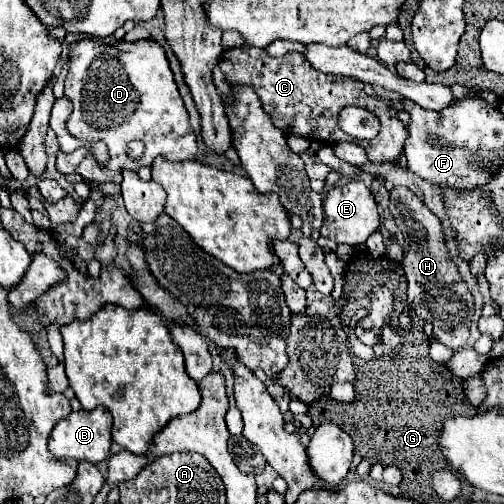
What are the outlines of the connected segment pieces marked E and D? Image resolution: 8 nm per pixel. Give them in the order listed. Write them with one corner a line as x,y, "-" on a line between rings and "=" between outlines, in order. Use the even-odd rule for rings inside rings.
350,180
348,184
334,186
328,190
324,198
324,222
322,222
322,232
334,240
336,244
348,244
348,246
358,246
368,240
372,232
378,230
380,216
376,210
374,194
362,180
=
90,38
72,44
64,96
74,104
74,112
68,118
70,134
84,142
96,142
98,138
104,140
110,160
106,166
96,166
88,148
76,148
72,154
58,152
56,168
62,174
80,174
88,182
120,184
122,170
140,170
142,166
150,166
160,154
170,162
186,162
194,160
198,152
190,116
174,82
166,52
152,38
134,42
130,50
122,52
118,46
-
130,140
142,140
146,146
142,158
136,162
126,158
126,144

